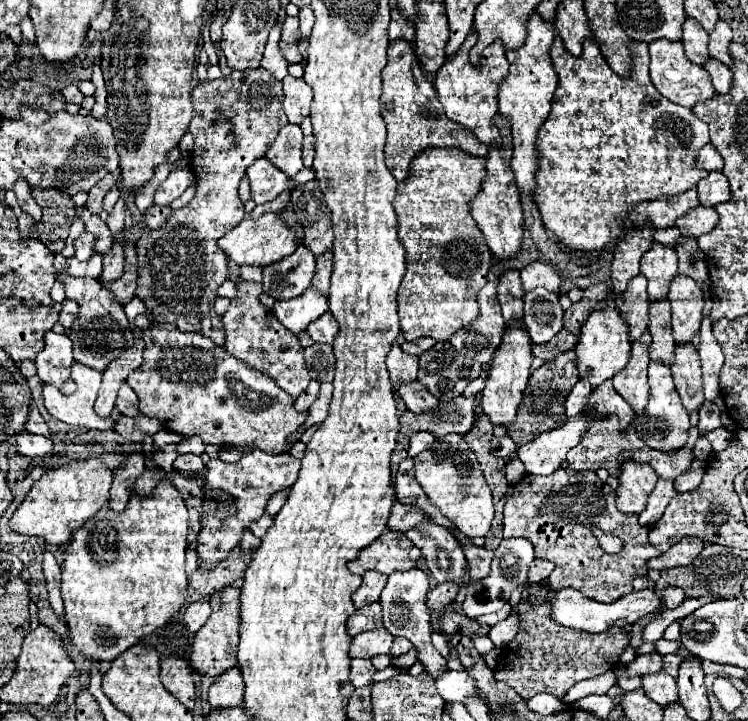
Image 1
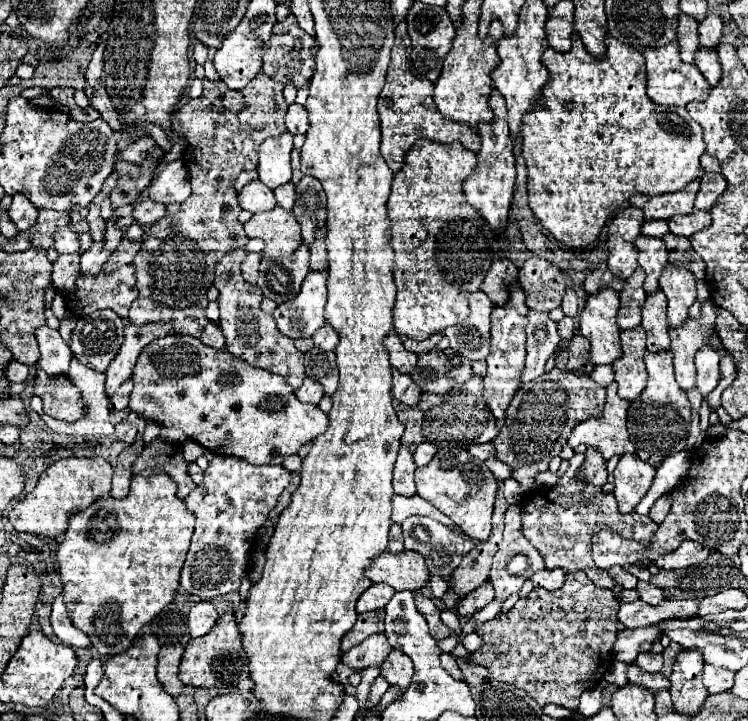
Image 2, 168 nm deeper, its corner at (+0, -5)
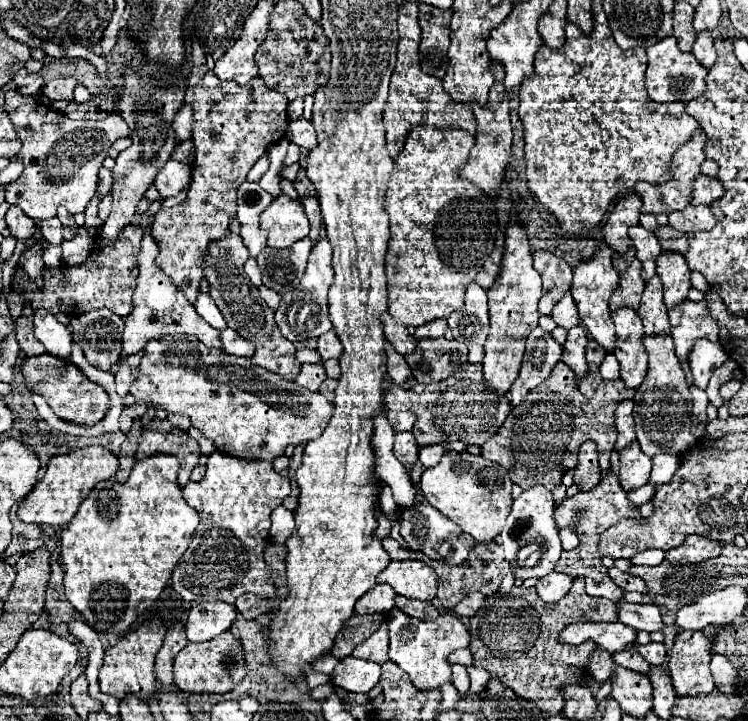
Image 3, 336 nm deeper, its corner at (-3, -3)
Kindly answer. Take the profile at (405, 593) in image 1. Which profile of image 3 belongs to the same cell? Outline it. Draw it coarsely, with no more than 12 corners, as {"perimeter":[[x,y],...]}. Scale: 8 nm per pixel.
{"perimeter":[[393,608],[389,660],[419,690],[451,682],[447,654],[471,642],[457,616]]}

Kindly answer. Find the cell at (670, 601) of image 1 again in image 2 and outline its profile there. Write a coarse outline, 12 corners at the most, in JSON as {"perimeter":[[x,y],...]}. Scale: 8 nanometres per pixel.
{"perimeter":[[638,582],[640,598],[648,604],[660,604],[666,596],[650,582]]}

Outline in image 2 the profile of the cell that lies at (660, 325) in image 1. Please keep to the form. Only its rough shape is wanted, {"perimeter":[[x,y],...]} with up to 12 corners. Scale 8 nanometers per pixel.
{"perimeter":[[650,294],[642,306],[642,326],[650,352],[670,348],[666,296]]}

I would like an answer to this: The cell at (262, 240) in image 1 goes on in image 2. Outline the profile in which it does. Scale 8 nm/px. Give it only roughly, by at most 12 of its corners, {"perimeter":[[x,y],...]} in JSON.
{"perimeter":[[280,206],[244,222],[248,238],[266,242],[264,258],[292,256],[300,224]]}

